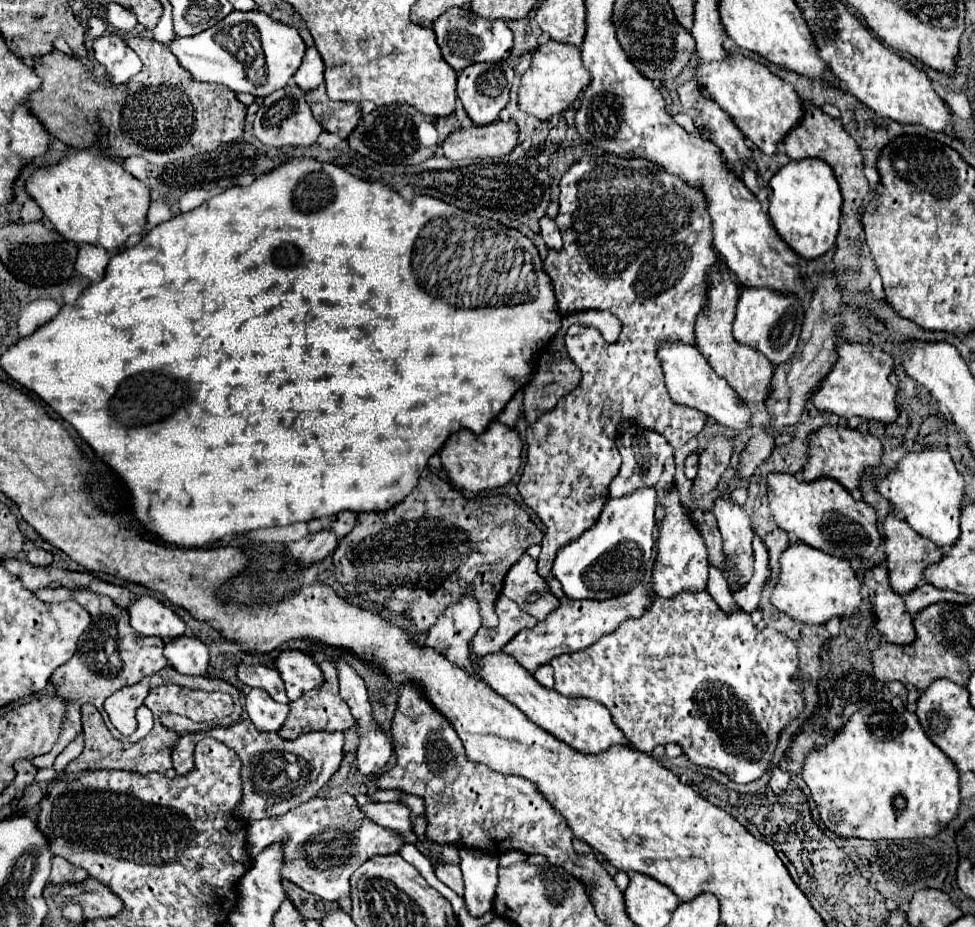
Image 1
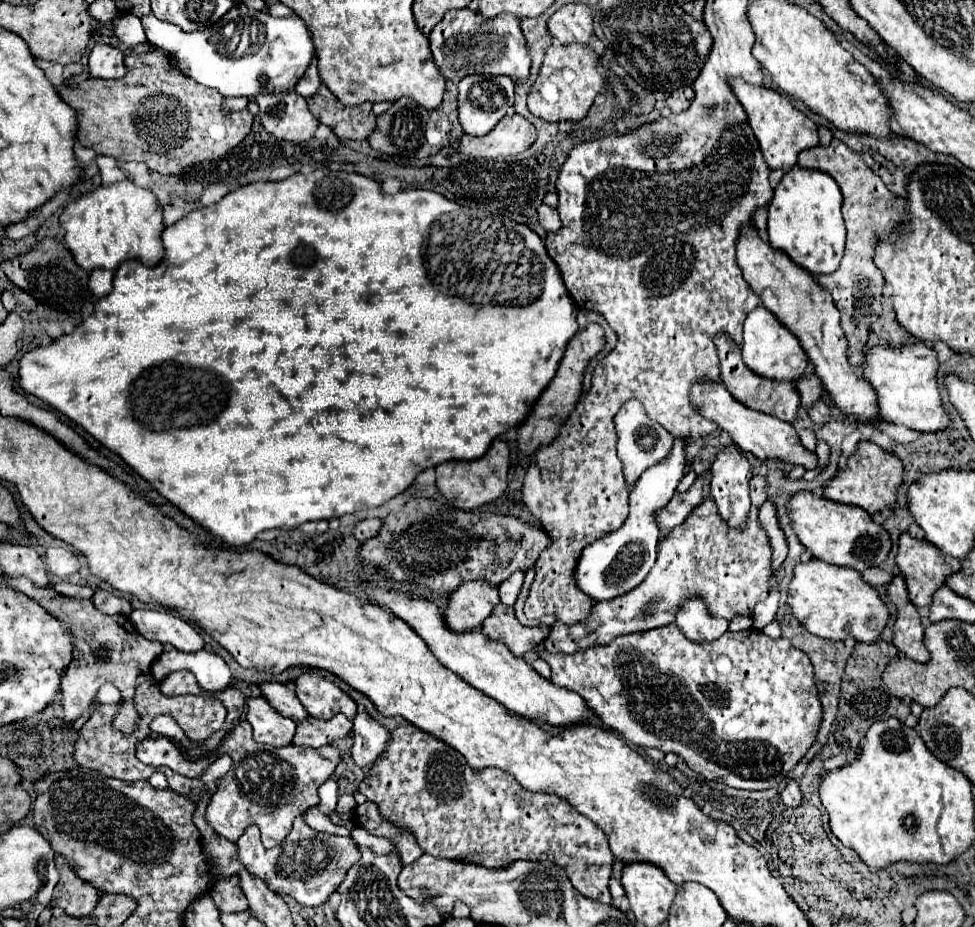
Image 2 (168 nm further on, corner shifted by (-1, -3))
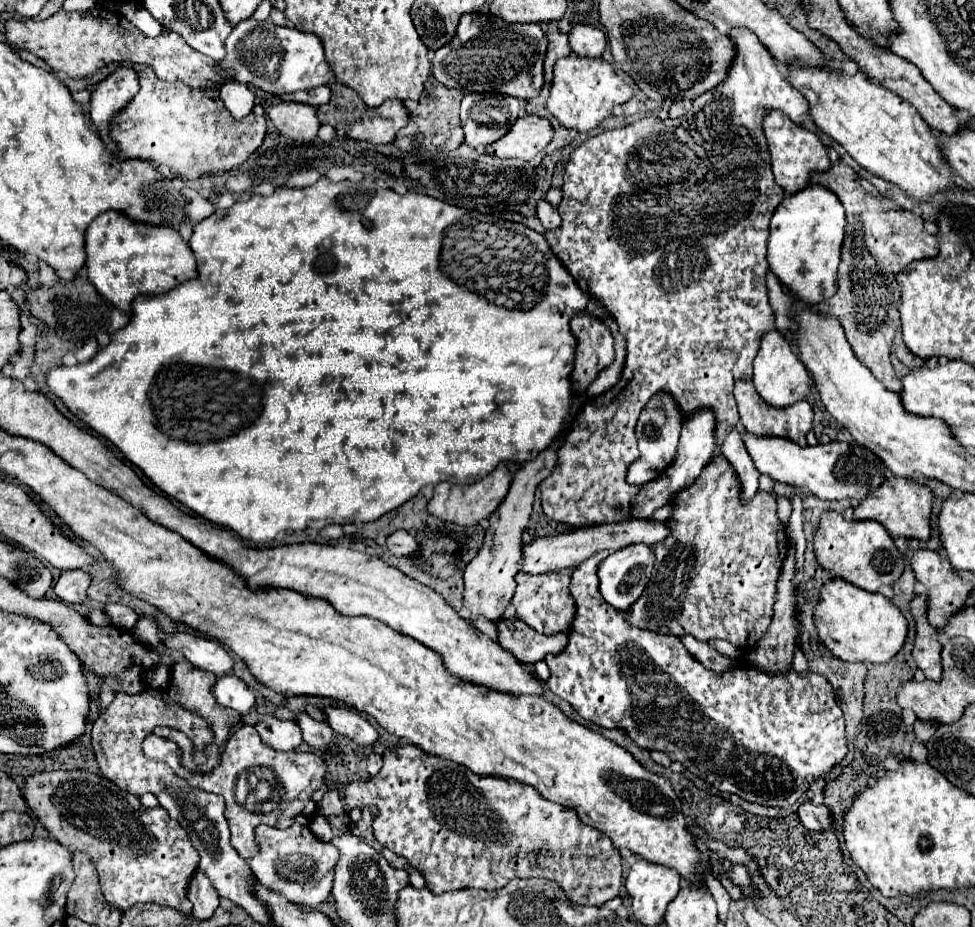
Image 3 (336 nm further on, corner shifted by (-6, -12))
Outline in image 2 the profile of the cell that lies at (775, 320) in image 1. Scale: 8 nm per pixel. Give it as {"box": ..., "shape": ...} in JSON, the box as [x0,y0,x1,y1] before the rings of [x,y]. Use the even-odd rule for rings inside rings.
{"box":[742,307,808,381],"shape":[[[758,307],[754,309],[746,321],[744,321],[744,347],[742,347],[742,357],[748,369],[758,373],[760,377],[766,379],[776,379],[776,381],[798,381],[806,367],[808,367],[808,357],[804,349],[798,345],[798,339],[780,323],[768,309]]]}

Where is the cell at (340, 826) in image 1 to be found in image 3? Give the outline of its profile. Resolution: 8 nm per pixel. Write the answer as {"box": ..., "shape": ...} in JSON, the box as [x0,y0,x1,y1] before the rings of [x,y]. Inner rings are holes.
{"box":[249,826,339,908],"shape":[[[271,826],[255,828],[255,842],[259,842],[259,854],[249,860],[249,868],[271,890],[279,890],[289,902],[303,908],[317,908],[325,904],[331,896],[333,868],[339,860],[339,850],[331,842],[317,840],[307,826],[291,826],[287,830],[277,830]]]}

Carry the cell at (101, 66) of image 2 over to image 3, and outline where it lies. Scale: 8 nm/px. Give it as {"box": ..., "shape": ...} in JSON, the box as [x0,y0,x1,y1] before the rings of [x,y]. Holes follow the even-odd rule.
{"box":[91,66,139,154],"shape":[[[119,66],[115,68],[105,80],[101,80],[93,94],[91,94],[91,118],[93,124],[99,130],[101,140],[105,142],[107,150],[117,154],[115,144],[109,138],[109,122],[111,118],[127,106],[127,102],[137,94],[139,82],[137,82],[137,72],[129,66]]]}

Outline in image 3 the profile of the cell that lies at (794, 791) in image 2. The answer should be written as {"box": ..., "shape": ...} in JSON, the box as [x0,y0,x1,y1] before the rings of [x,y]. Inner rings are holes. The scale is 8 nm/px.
{"box":[797,802,831,830],"shape":[[[805,802],[797,808],[797,816],[807,830],[821,830],[831,826],[831,816],[827,806],[813,806],[811,802]]]}

